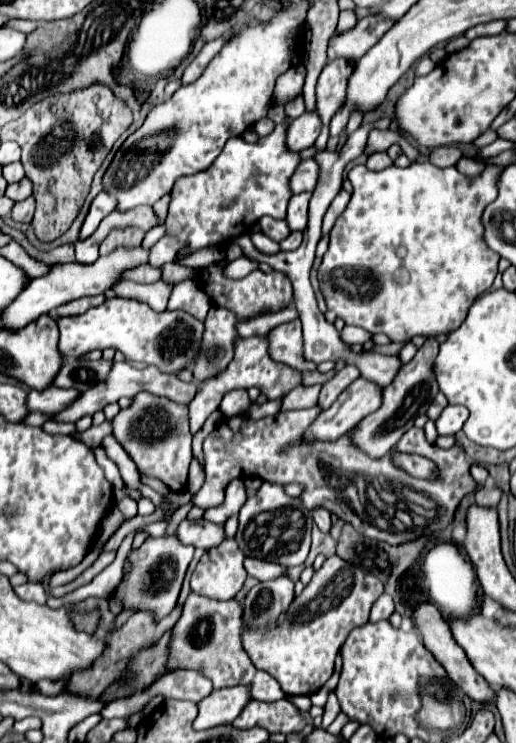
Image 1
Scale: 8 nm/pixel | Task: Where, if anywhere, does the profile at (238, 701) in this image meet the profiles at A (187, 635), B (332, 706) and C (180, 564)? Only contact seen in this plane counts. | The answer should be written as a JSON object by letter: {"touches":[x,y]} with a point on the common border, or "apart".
{"A":{"touches":[235,686]},"B":"apart","C":"apart"}

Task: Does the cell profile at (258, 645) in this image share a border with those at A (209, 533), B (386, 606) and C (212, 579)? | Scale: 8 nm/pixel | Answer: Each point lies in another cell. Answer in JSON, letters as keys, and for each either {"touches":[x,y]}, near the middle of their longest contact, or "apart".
{"A":"apart","B":{"touches":[372,605]},"C":"apart"}

